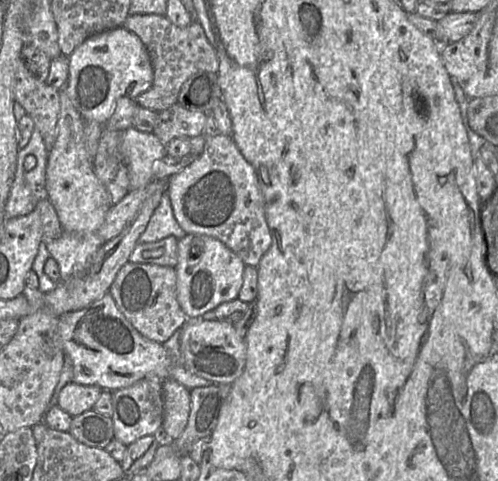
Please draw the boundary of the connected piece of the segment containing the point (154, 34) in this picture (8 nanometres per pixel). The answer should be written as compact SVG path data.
M129 15L123 26L136 34L146 46L154 68L153 84L137 98L137 103L145 108L160 112L178 103L182 85L195 73L207 71L218 73L217 50L208 40L198 21L186 27L174 25L165 15Z

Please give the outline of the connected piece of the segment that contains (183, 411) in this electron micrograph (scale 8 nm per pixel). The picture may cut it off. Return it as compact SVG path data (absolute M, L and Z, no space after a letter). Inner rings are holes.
M168 378L162 383L164 399L163 428L174 440L185 429L190 413L190 390Z

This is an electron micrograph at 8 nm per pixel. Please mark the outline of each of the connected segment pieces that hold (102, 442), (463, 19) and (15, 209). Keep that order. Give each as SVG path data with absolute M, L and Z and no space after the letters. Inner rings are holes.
M94 410L72 416L68 432L79 442L96 448L104 448L115 439L112 418Z
M450 12L438 20L434 39L441 46L467 36L478 19L478 12Z
M35 129L28 144L17 154L17 169L5 212L7 218L29 214L39 199L47 198L46 168L49 151Z

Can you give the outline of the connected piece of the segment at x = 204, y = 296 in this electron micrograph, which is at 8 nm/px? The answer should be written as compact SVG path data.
M186 234L178 241L176 267L177 300L184 313L199 317L223 302L238 298L243 284L245 263L220 240L207 236Z

